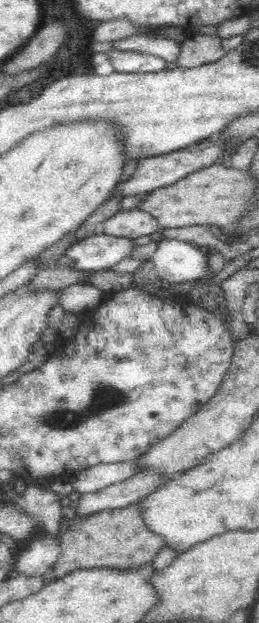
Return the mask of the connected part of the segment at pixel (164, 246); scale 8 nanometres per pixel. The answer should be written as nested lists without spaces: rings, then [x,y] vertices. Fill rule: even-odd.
[[[172,238],[162,239],[157,244],[155,253],[151,256],[154,270],[164,282],[181,283],[190,282],[192,280],[204,279],[213,276],[208,271],[207,258],[209,254],[200,251],[199,247],[190,243],[178,241]]]

